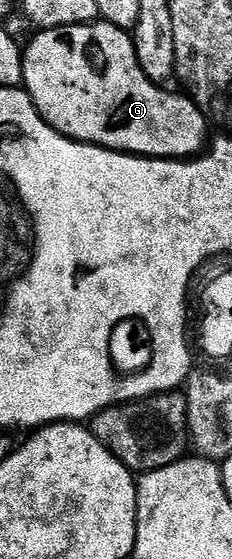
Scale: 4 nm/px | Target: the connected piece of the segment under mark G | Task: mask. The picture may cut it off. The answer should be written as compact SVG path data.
M101 19L92 25L73 25L72 27L60 27L59 29L44 29L33 34L30 46L25 46L22 55L22 85L30 98L34 101L38 114L50 124L60 135L70 138L72 141L82 141L86 145L99 145L105 149L114 149L117 153L136 153L139 157L173 157L175 159L189 159L199 156L207 148L206 125L207 114L195 103L193 97L185 92L173 93L159 82L154 81L144 73L144 67L140 67L140 59L136 57L136 47L133 36L127 30L110 25Z

